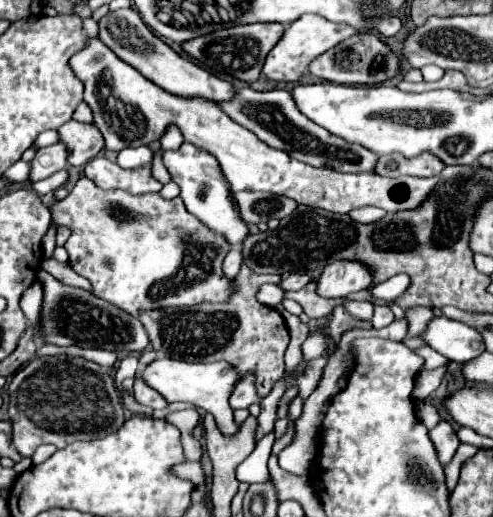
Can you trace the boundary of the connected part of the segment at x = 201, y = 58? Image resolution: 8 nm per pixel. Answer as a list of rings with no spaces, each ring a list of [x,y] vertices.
[[[253,23],[253,25],[237,25],[231,29],[219,29],[209,35],[201,35],[197,39],[189,39],[181,43],[183,51],[193,57],[201,67],[213,71],[213,73],[225,73],[235,79],[241,79],[245,83],[253,83],[259,79],[263,61],[271,47],[281,39],[283,35],[281,23]]]

